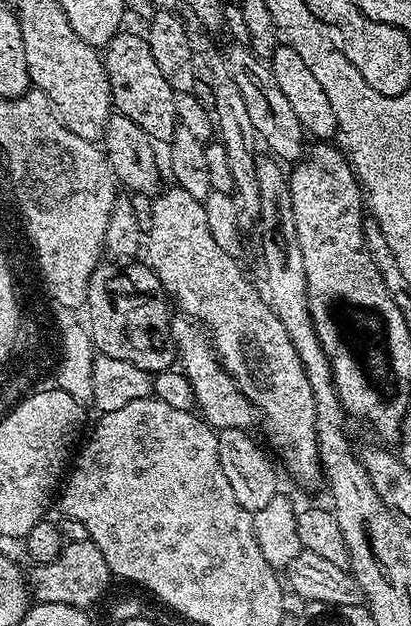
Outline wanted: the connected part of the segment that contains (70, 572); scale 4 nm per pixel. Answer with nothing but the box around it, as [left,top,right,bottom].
[29,541,113,610]

